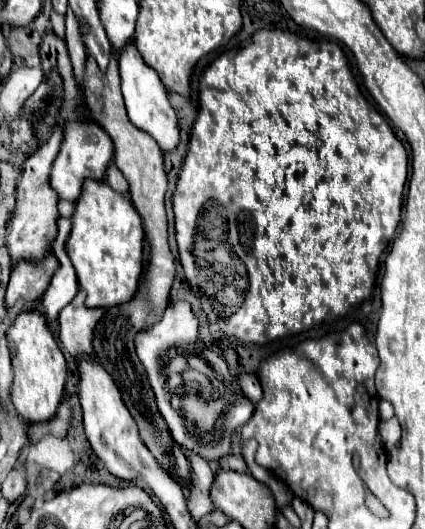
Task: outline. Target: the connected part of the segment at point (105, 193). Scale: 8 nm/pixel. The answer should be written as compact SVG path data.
M86 179L80 197L74 201L72 229L66 239L66 253L76 269L78 285L86 291L86 307L112 307L128 303L138 289L142 273L144 225L128 195L112 191L106 181Z

